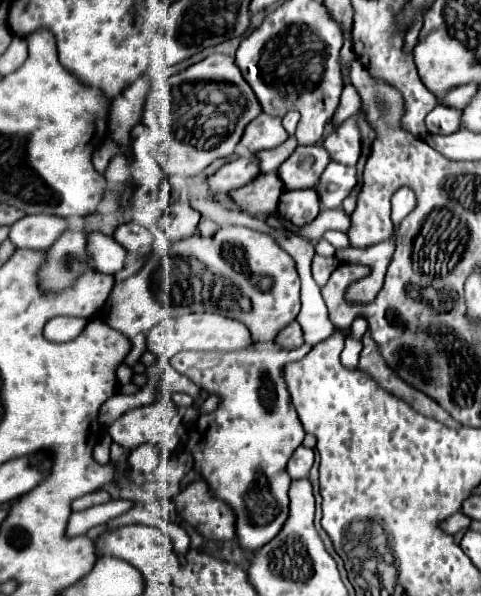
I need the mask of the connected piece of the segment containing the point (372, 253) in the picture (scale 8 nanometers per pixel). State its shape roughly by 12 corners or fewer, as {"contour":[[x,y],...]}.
{"contour":[[396,237],[366,249],[338,249],[334,257],[340,263],[364,263],[386,275]]}

